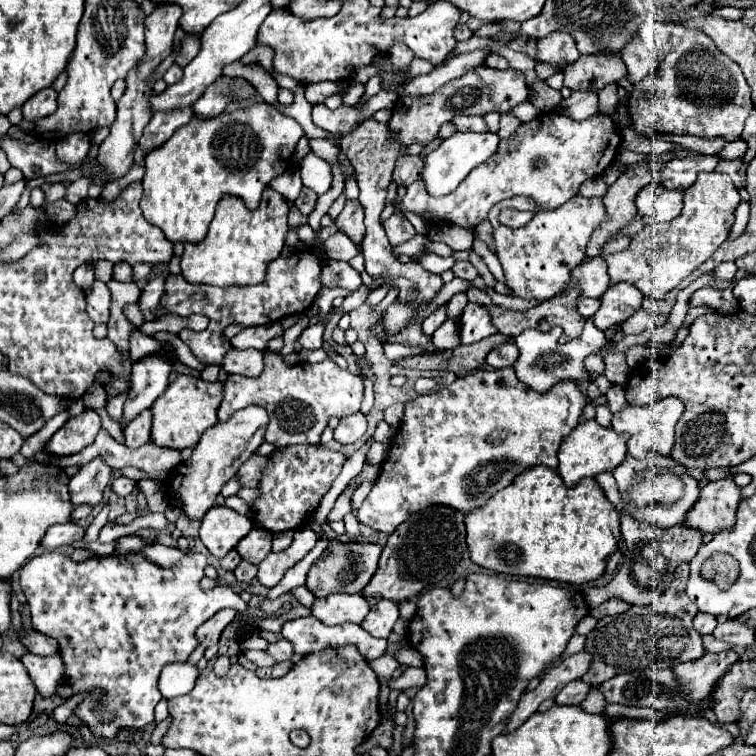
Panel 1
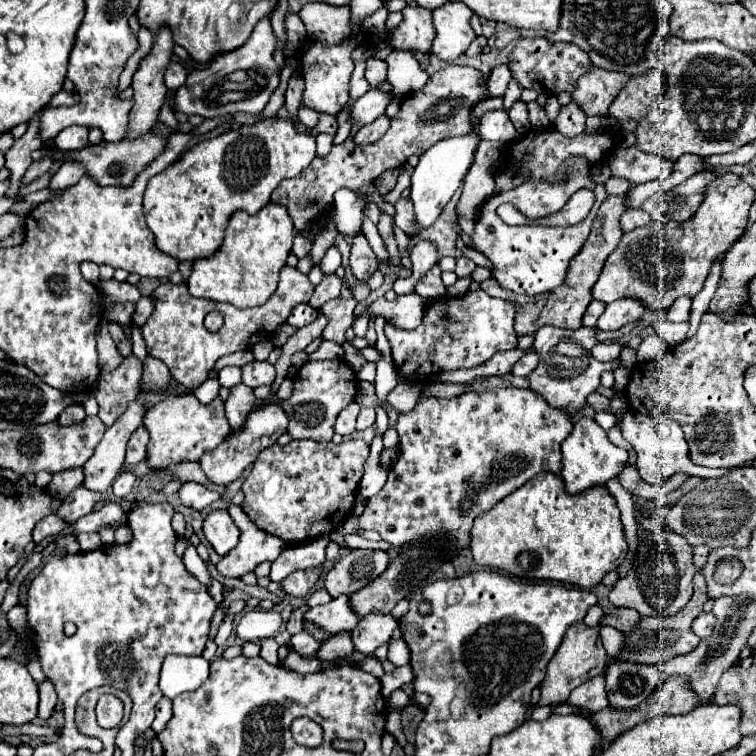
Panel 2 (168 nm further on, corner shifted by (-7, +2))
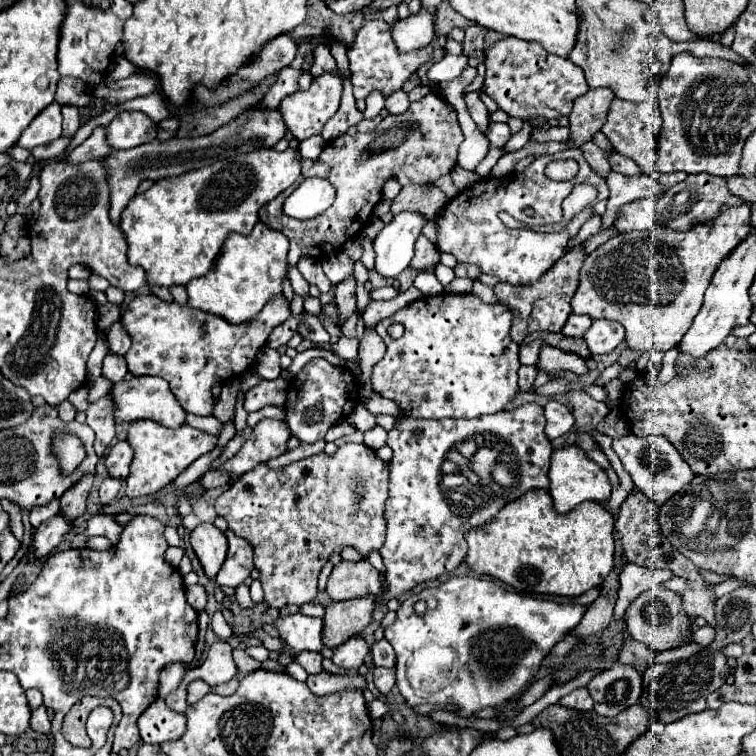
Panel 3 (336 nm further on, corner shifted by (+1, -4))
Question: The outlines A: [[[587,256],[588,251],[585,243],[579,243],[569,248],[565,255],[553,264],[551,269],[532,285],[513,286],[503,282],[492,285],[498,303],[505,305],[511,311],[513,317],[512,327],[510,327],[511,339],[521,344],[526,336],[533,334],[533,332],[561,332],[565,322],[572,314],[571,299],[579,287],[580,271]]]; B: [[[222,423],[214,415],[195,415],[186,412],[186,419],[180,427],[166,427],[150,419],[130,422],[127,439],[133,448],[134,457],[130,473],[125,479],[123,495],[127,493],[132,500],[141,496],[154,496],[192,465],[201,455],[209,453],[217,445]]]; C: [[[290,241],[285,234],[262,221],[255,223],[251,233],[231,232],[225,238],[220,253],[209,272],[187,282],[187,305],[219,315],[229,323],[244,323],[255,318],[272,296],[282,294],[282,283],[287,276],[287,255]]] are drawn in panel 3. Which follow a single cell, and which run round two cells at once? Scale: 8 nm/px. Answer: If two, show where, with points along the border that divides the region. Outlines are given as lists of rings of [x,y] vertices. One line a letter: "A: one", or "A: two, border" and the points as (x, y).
A: one
B: two, border (185, 422), (202, 430), (218, 435)
C: one

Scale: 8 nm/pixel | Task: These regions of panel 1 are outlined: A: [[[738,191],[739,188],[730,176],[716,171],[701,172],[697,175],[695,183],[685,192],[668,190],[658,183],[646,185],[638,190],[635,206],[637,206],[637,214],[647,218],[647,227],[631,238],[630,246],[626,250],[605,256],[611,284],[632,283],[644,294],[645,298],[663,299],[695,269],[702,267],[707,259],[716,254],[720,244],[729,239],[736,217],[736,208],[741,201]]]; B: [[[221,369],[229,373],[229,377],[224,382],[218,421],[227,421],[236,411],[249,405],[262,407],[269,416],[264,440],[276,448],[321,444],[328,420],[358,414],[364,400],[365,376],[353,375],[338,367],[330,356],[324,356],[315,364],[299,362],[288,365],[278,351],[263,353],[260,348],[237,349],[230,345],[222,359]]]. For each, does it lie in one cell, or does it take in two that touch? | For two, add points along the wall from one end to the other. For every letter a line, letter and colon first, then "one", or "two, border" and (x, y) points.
A: two, border (684, 192), (681, 210), (676, 216), (668, 221), (648, 221)
B: two, border (264, 353), (262, 355), (263, 368), (258, 376), (251, 377), (237, 373), (229, 374)

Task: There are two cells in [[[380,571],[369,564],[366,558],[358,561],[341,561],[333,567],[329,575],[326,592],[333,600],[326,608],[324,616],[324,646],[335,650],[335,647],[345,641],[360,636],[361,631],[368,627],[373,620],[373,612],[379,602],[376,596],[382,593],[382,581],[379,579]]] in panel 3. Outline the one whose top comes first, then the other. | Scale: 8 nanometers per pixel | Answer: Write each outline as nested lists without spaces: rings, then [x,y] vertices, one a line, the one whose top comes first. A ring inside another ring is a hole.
[[[366,558],[358,561],[341,561],[329,575],[326,592],[336,601],[345,601],[365,595],[377,596],[382,593],[380,571],[369,564]]]
[[[374,595],[332,602],[324,616],[324,646],[335,650],[345,641],[360,636],[372,622],[378,603]]]

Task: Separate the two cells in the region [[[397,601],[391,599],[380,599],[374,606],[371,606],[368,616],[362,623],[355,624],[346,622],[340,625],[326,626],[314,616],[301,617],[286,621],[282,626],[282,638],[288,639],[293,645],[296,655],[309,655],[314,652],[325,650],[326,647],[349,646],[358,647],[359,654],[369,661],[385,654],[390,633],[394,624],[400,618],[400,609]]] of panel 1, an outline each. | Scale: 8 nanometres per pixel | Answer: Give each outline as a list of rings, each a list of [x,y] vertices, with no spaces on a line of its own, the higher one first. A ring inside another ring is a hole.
[[[380,599],[371,606],[368,616],[359,625],[372,636],[387,639],[400,618],[398,604],[391,599]]]
[[[314,616],[288,620],[283,624],[281,631],[282,638],[288,639],[293,645],[294,653],[302,656],[325,650],[326,647],[353,645],[358,647],[359,654],[369,662],[385,654],[388,644],[386,639],[376,638],[370,635],[370,633],[363,630],[359,624],[346,622],[340,625],[326,626],[325,623],[319,621],[318,618],[314,618]]]

